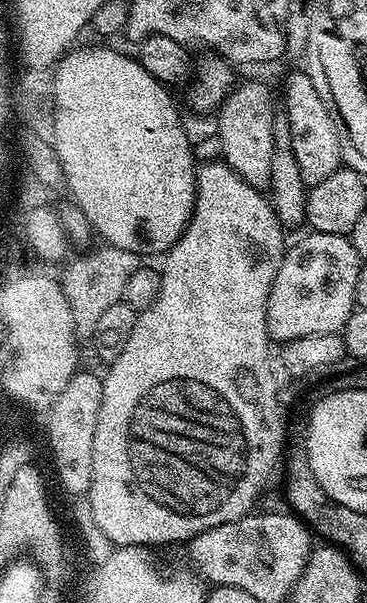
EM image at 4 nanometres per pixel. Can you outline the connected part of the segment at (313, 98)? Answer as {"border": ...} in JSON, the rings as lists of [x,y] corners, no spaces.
{"border":[[[298,69],[287,77],[284,109],[288,113],[288,125],[292,129],[292,149],[300,164],[300,177],[304,177],[308,185],[313,185],[324,181],[324,177],[329,177],[331,173],[336,173],[342,163],[340,137],[328,113],[328,105],[320,101],[320,93],[316,93],[305,70]]]}

